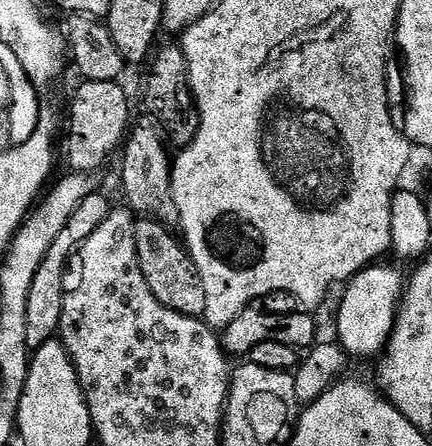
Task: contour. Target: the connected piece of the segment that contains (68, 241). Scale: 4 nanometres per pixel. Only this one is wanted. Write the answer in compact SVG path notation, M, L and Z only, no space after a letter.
M98 191L87 195L87 199L79 203L79 211L75 211L67 227L59 231L59 239L55 239L55 243L51 243L51 251L47 251L47 259L43 259L39 271L35 271L35 279L31 283L31 295L27 298L27 343L30 350L38 349L43 343L52 341L58 336L67 292L65 264L68 263L72 253L74 256L80 250L81 244L89 238L91 231L95 231L95 227L99 227L99 223L107 219L111 202L104 197L103 193Z

